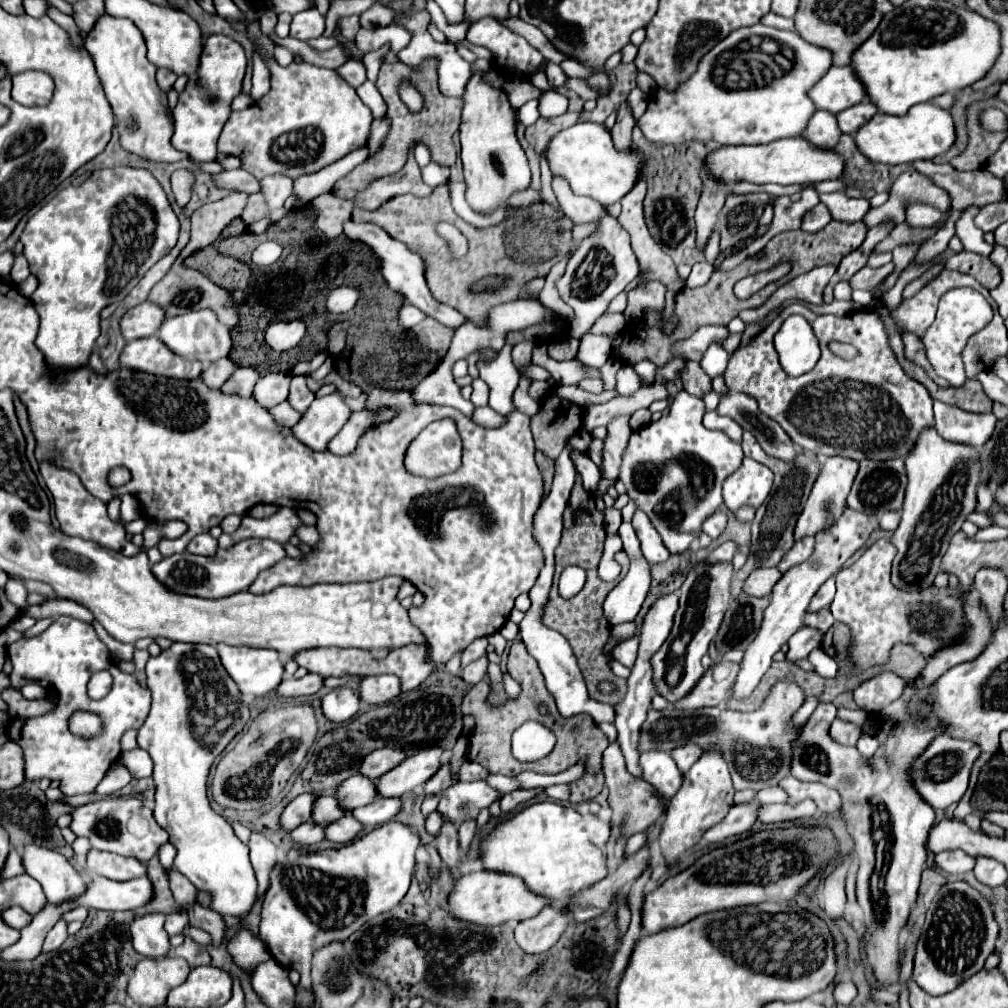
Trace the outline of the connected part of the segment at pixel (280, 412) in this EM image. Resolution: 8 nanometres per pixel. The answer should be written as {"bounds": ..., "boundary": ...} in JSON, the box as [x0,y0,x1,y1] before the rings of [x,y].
{"bounds":[271,402,301,426],"boundary":[[[289,402],[285,404],[277,404],[275,408],[271,408],[271,414],[275,416],[275,420],[281,424],[281,426],[295,426],[299,420],[301,420],[301,412],[297,412]]]}

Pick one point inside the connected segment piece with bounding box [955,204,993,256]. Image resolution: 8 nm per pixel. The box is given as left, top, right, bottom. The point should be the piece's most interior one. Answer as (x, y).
(972, 238)

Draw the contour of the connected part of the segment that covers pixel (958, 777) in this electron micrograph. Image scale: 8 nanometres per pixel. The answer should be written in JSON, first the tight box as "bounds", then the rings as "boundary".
{"bounds":[911,734,981,808],"boundary":[[[941,734],[935,738],[935,742],[919,756],[919,760],[915,760],[911,776],[913,776],[913,784],[915,788],[921,792],[921,796],[925,796],[925,800],[935,808],[949,808],[951,804],[957,804],[967,786],[969,786],[969,776],[971,776],[971,768],[975,764],[975,760],[981,756],[981,748],[971,742],[971,740],[961,740],[961,738],[953,738],[951,734]]]}

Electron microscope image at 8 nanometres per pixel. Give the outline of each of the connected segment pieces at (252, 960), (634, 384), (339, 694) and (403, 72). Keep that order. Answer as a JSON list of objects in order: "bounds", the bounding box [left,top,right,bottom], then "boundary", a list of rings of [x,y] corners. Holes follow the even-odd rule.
[{"bounds":[229,930,269,972],"boundary":[[[241,930],[231,942],[229,942],[229,952],[233,956],[233,960],[247,972],[253,972],[253,968],[261,962],[261,960],[269,960],[269,950],[265,948],[265,944],[261,944],[259,936],[253,936],[247,930]]]},{"bounds":[617,366,641,394],"boundary":[[[629,366],[621,368],[617,374],[617,392],[619,394],[633,394],[637,388],[641,388],[641,380],[635,374],[635,370]]]},{"bounds":[323,686,361,722],"boundary":[[[343,686],[323,696],[323,714],[333,722],[347,722],[361,708],[361,698],[355,690]]]},{"bounds":[333,60,461,200],"boundary":[[[429,60],[427,64],[423,64],[421,68],[411,68],[405,66],[403,62],[397,64],[383,64],[379,70],[379,78],[377,78],[377,88],[383,96],[383,100],[387,102],[387,118],[389,118],[389,132],[385,136],[385,142],[381,146],[381,150],[375,152],[375,156],[369,156],[363,164],[359,164],[353,172],[349,172],[345,178],[341,178],[335,186],[333,186],[333,194],[345,200],[353,200],[361,190],[365,190],[373,180],[379,180],[383,176],[395,174],[403,168],[405,160],[407,160],[407,150],[409,144],[413,144],[415,140],[429,140],[429,148],[433,154],[433,160],[441,166],[455,164],[455,144],[453,144],[453,134],[459,130],[459,122],[461,122],[461,100],[459,98],[447,98],[439,92],[437,88],[437,72],[435,72],[435,62]],[[401,80],[409,80],[423,96],[423,110],[413,114],[409,112],[409,108],[403,104],[403,100],[399,100],[399,82]]]}]

